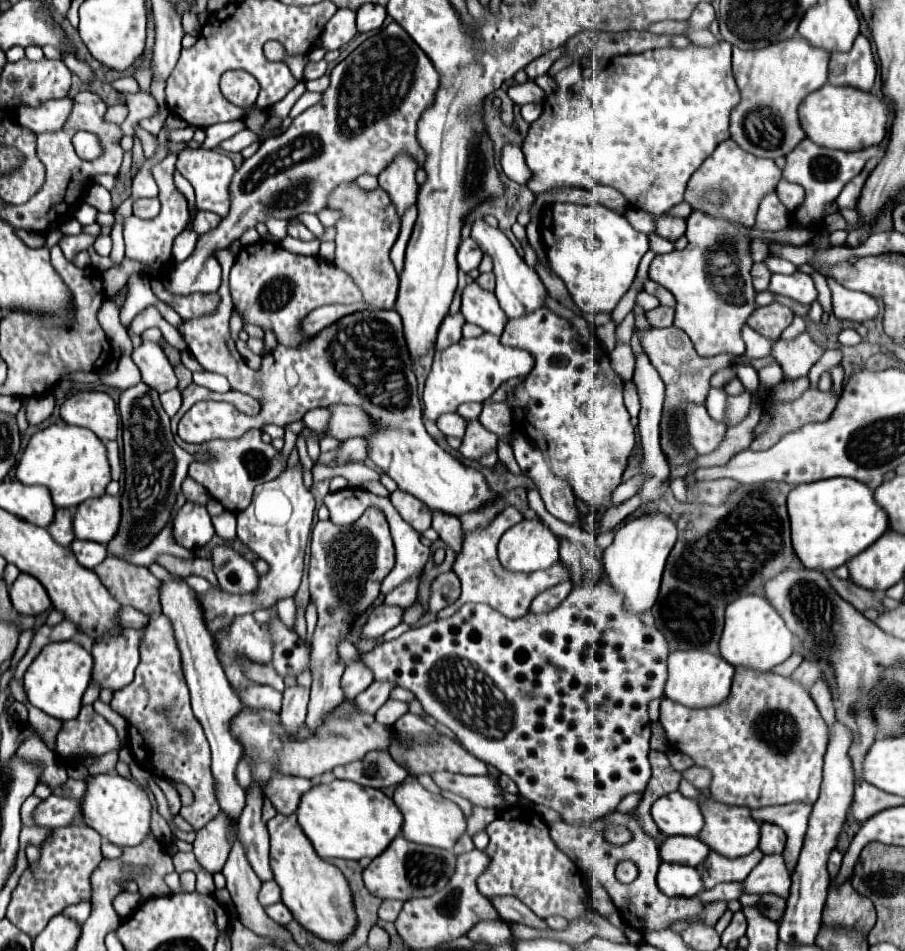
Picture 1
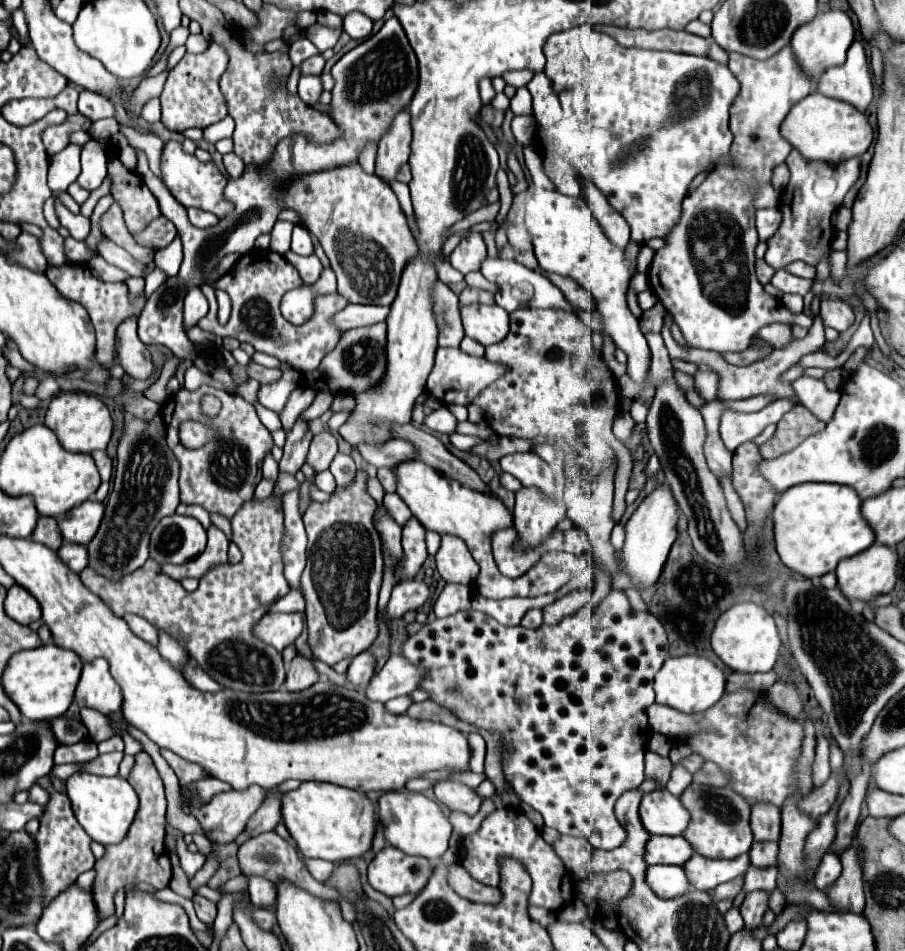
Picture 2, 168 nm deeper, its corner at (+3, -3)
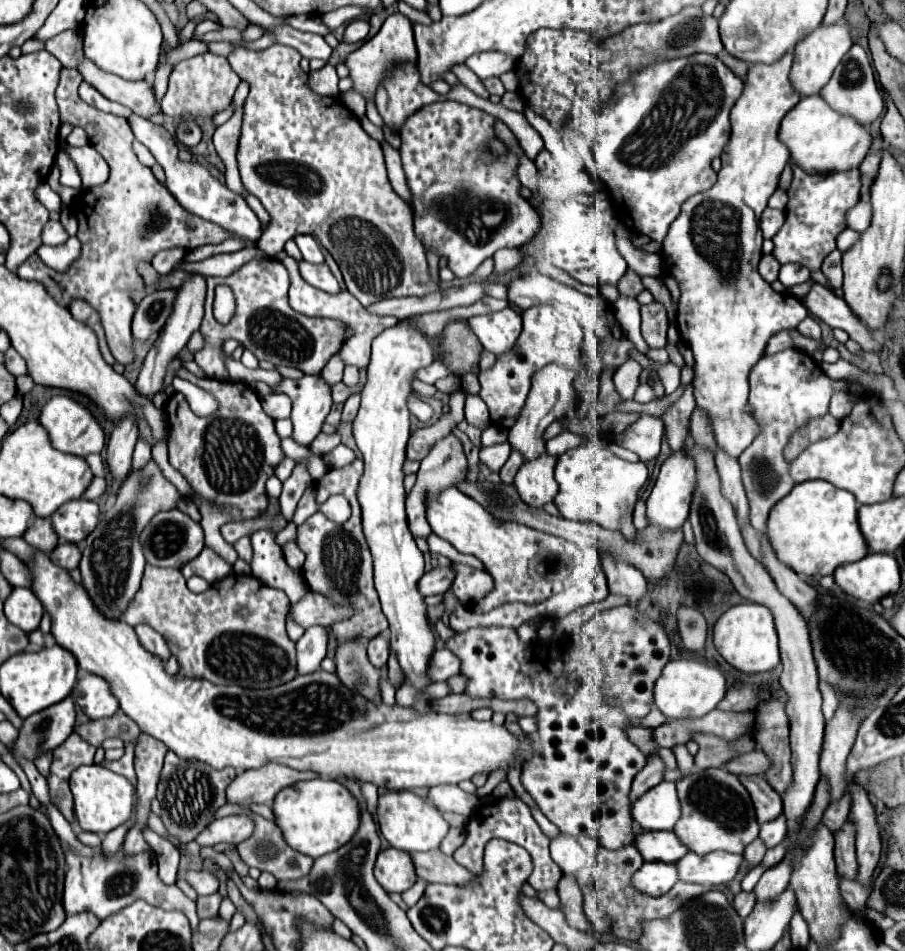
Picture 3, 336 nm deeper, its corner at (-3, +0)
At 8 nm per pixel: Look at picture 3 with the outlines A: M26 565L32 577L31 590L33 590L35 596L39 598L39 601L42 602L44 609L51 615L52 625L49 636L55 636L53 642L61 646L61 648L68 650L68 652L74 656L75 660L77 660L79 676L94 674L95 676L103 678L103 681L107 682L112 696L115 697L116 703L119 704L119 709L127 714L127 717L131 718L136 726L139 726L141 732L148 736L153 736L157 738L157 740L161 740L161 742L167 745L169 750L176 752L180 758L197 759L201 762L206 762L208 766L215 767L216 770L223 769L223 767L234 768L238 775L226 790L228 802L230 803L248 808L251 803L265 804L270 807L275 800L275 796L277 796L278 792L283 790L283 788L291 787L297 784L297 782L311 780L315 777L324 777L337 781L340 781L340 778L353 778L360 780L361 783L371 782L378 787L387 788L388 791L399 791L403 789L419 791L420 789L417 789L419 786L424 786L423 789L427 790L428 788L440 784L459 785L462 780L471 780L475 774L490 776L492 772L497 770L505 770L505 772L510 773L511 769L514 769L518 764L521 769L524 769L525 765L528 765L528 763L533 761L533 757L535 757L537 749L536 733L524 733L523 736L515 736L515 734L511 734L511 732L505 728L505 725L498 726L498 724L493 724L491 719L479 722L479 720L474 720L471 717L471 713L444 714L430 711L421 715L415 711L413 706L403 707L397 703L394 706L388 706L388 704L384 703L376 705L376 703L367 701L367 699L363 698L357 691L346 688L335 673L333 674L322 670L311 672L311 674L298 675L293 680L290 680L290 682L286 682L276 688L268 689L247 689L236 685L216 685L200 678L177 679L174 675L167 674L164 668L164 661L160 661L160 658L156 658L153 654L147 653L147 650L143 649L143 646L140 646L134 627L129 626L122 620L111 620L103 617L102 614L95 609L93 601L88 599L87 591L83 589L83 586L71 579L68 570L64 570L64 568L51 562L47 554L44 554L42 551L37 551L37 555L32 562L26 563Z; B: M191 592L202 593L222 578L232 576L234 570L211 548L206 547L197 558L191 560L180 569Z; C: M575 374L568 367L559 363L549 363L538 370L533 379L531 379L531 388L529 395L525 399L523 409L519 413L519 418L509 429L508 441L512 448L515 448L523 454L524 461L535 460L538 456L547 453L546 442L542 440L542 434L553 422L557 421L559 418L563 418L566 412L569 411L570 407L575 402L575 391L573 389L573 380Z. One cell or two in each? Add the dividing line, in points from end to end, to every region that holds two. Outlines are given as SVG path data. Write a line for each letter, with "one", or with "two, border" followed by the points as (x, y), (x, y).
A: two, border (238, 773), (245, 769), (273, 762), (282, 763), (299, 770), (314, 771), (318, 776)
B: two, border (186, 579), (198, 575), (211, 584)
C: one

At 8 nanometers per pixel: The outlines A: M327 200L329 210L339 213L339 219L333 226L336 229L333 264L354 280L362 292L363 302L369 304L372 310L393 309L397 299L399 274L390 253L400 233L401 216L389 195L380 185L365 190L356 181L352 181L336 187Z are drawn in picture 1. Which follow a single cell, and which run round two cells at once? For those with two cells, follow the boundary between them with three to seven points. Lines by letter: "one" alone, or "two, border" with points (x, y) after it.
A: one

